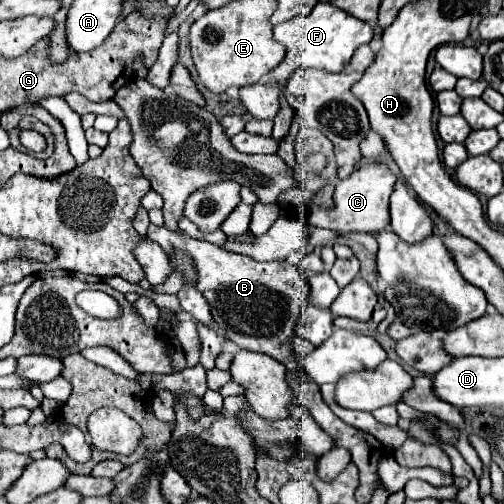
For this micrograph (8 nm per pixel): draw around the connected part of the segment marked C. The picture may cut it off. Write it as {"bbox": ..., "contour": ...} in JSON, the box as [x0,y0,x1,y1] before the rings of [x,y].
{"bbox":[308,164,396,238],"contour":[[[366,164],[358,170],[354,170],[346,180],[340,180],[336,184],[336,192],[332,196],[334,206],[312,206],[308,214],[308,224],[318,228],[328,228],[338,232],[340,238],[346,238],[354,232],[364,234],[378,234],[378,230],[386,230],[390,224],[390,212],[388,212],[388,198],[394,190],[396,176],[384,166],[384,164]]]}

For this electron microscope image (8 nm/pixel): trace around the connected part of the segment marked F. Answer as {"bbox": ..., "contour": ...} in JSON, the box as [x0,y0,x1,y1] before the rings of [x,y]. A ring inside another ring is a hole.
{"bbox":[268,2,374,86],"contour":[[[318,2],[308,16],[296,16],[274,28],[274,38],[286,48],[286,56],[270,72],[268,78],[270,82],[282,86],[290,78],[290,74],[298,68],[320,68],[326,72],[342,72],[344,66],[350,62],[354,50],[362,44],[368,44],[372,36],[374,32],[368,22],[356,20],[332,4]]]}

